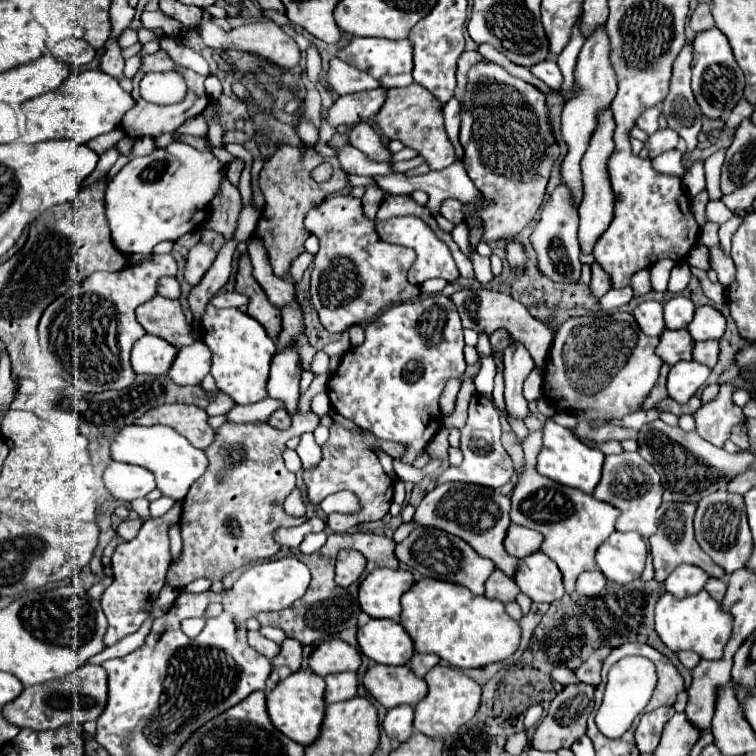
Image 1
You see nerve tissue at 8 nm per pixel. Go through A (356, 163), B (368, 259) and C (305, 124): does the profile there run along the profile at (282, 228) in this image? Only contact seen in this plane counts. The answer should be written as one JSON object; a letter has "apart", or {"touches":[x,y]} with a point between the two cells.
{"A":{"touches":[341,166]},"B":{"touches":[315,206]},"C":{"touches":[307,145]}}

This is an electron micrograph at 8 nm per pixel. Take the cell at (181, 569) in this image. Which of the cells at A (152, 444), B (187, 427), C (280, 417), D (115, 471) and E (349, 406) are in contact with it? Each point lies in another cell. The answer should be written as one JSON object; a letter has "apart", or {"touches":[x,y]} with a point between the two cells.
{"A":{"touches":[201,475]},"B":{"touches":[213,440]},"C":{"touches":[280,428]},"D":"apart","E":{"touches":[327,382]}}

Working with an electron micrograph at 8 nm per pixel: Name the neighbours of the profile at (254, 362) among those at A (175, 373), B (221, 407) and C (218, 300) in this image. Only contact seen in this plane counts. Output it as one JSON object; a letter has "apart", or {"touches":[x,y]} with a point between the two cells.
{"A":{"touches":[210,352]},"B":{"touches":[229,397]},"C":{"touches":[222,307]}}

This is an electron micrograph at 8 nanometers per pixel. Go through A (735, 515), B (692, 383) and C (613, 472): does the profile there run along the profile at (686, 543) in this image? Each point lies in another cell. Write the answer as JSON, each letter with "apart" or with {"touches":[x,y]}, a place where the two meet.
{"A":{"touches":[701,547]},"B":"apart","C":{"touches":[656,520]}}

